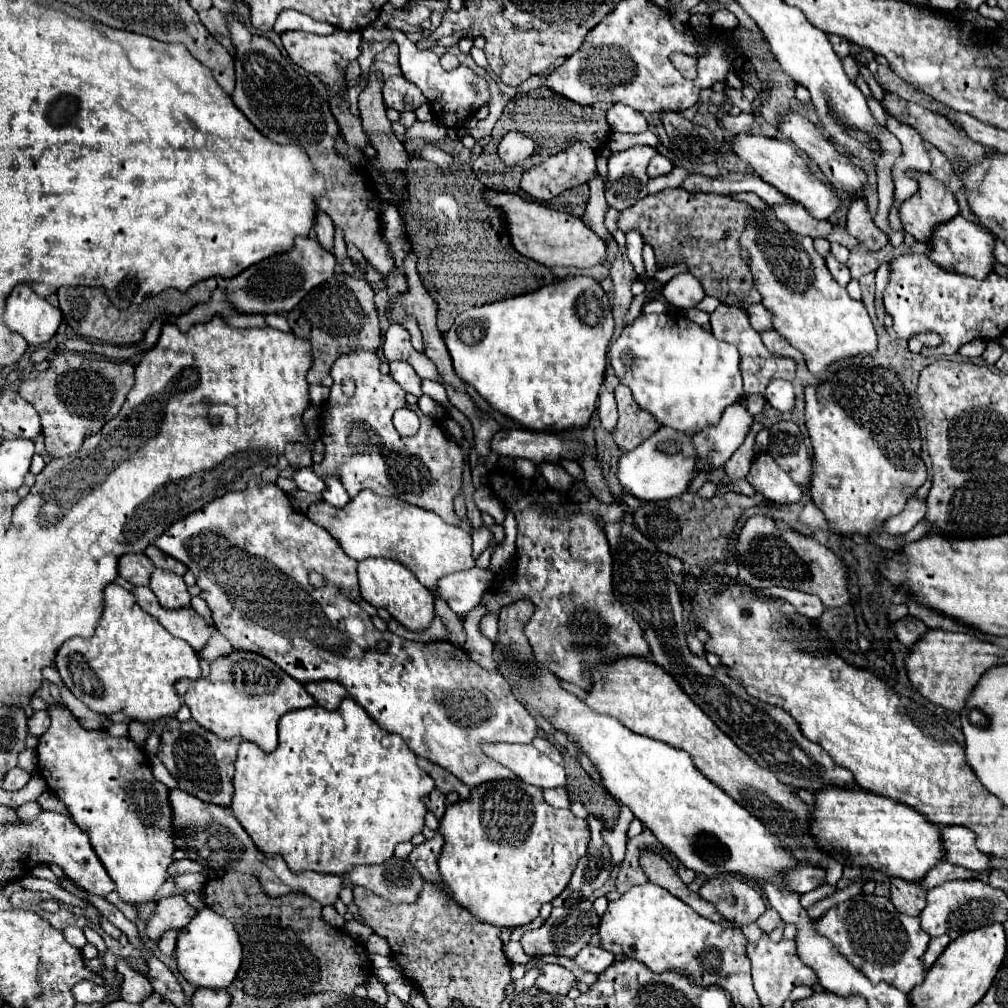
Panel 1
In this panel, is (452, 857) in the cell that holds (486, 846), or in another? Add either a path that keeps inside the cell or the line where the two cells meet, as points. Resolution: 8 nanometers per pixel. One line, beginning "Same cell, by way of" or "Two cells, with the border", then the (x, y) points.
Same cell, by way of (469, 855)

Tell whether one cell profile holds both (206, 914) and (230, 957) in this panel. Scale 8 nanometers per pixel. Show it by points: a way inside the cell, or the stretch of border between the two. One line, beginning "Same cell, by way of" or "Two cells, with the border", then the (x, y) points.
Same cell, by way of (213, 936)

